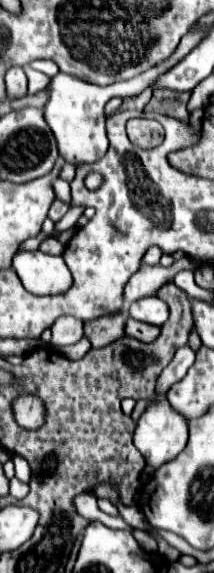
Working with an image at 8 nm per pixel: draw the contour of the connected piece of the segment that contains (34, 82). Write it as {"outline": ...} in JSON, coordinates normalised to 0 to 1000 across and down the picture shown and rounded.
{"outline":[[[112,115],[112,126],[121,126],[131,140],[140,140],[131,164],[159,164],[159,161],[178,161],[178,157],[206,157],[206,154],[234,147],[234,136],[224,136],[215,129],[196,129],[196,126],[168,126],[168,122],[150,122],[140,115]]]}

